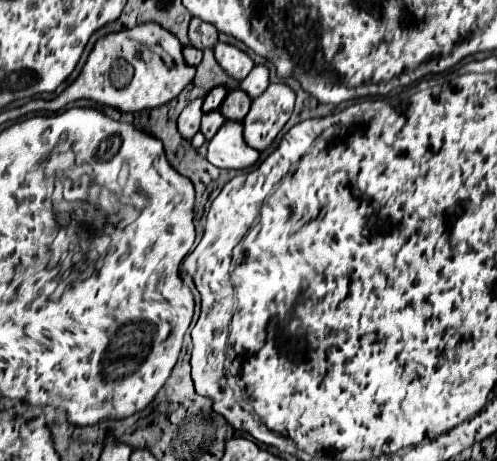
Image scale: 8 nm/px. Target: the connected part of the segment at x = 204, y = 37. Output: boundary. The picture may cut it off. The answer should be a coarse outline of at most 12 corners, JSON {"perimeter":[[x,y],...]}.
{"perimeter":[[192,18],[190,44],[200,50],[218,42],[216,26]]}

